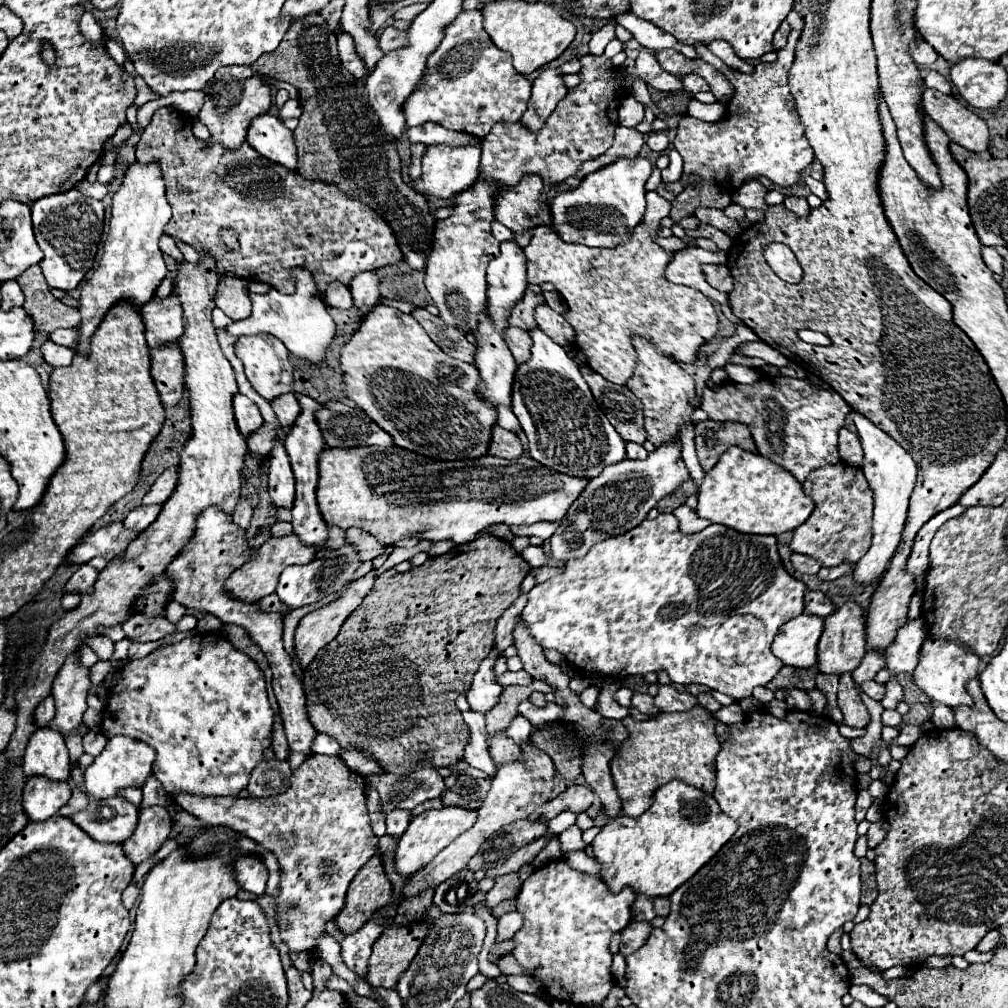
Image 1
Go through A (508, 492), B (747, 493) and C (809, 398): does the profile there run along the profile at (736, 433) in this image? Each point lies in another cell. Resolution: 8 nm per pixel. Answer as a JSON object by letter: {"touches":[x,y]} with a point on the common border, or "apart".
{"A":"apart","B":{"touches":[727,449]},"C":{"touches":[738,422]}}

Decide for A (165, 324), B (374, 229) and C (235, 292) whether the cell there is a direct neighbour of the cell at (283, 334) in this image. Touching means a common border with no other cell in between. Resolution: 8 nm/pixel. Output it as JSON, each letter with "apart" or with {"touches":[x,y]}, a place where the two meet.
{"A":"apart","B":{"touches":[294,282]},"C":{"touches":[251,309]}}

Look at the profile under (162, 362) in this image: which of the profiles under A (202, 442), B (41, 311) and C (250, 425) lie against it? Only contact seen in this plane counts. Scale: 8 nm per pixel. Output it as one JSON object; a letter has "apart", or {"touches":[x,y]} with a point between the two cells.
{"A":{"touches":[184,365]},"B":"apart","C":"apart"}

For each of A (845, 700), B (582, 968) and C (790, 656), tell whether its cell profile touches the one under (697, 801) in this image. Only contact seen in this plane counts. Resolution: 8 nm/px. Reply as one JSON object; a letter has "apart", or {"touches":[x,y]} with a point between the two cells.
{"A":"apart","B":{"touches":[619,891]},"C":"apart"}

